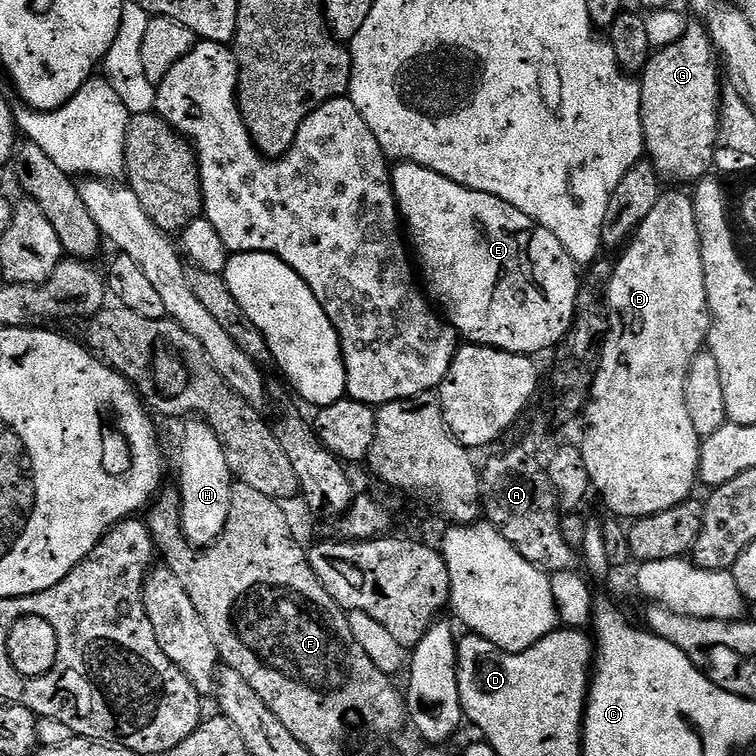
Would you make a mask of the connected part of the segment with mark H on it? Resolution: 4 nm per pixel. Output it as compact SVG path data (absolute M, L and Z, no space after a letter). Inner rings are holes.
M192 418L184 425L180 432L180 525L189 542L207 546L224 535L224 527L230 518L234 477L226 462L226 450L222 450L222 442L218 442L218 435L207 421Z

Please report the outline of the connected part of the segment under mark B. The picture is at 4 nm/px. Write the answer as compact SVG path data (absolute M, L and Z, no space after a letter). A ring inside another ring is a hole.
M665 191L660 197L658 206L646 214L640 224L640 229L632 237L630 243L619 253L620 261L612 272L612 281L608 284L608 335L604 338L604 347L600 353L600 369L592 387L592 396L588 400L586 417L588 429L584 432L584 444L581 452L586 462L586 470L592 479L592 488L600 491L604 504L611 515L616 518L639 518L653 516L662 510L670 510L693 495L692 487L697 487L700 475L700 445L701 436L690 423L690 413L686 410L686 374L690 370L690 362L705 347L708 339L708 329L712 327L712 311L708 309L708 290L704 259L700 249L700 217L697 205L684 192Z

